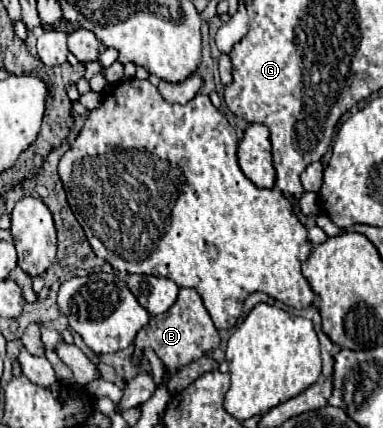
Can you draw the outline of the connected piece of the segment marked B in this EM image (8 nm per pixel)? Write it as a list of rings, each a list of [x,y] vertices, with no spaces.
[[[181,288],[179,296],[175,300],[175,304],[159,316],[153,316],[149,320],[147,326],[143,326],[143,330],[139,330],[139,334],[135,336],[135,352],[133,352],[133,362],[139,364],[139,358],[143,356],[145,350],[153,350],[159,360],[163,362],[165,370],[173,376],[181,366],[203,358],[205,354],[209,354],[211,350],[215,350],[219,346],[219,332],[213,326],[213,320],[209,316],[209,312],[203,306],[201,296],[191,290],[191,288]]]

